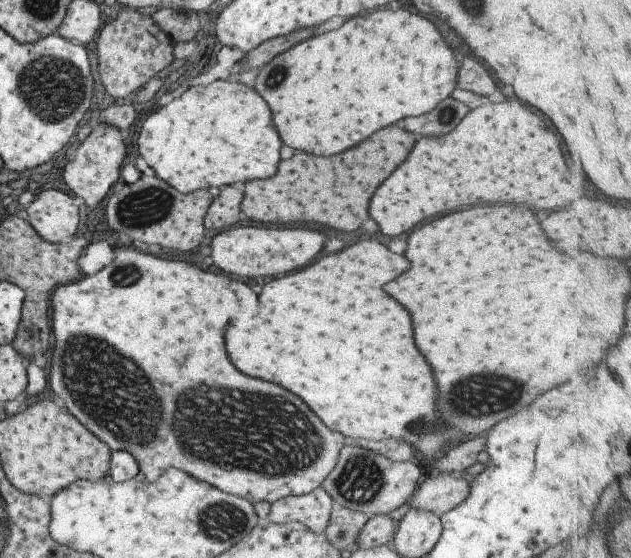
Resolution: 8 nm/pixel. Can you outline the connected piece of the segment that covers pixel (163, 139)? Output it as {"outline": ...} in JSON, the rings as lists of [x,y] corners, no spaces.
{"outline":[[[216,79],[205,85],[188,86],[178,98],[152,112],[138,132],[136,150],[155,175],[183,195],[211,186],[228,186],[252,178],[268,178],[276,172],[280,138],[272,126],[270,110],[264,100],[240,83]]]}

